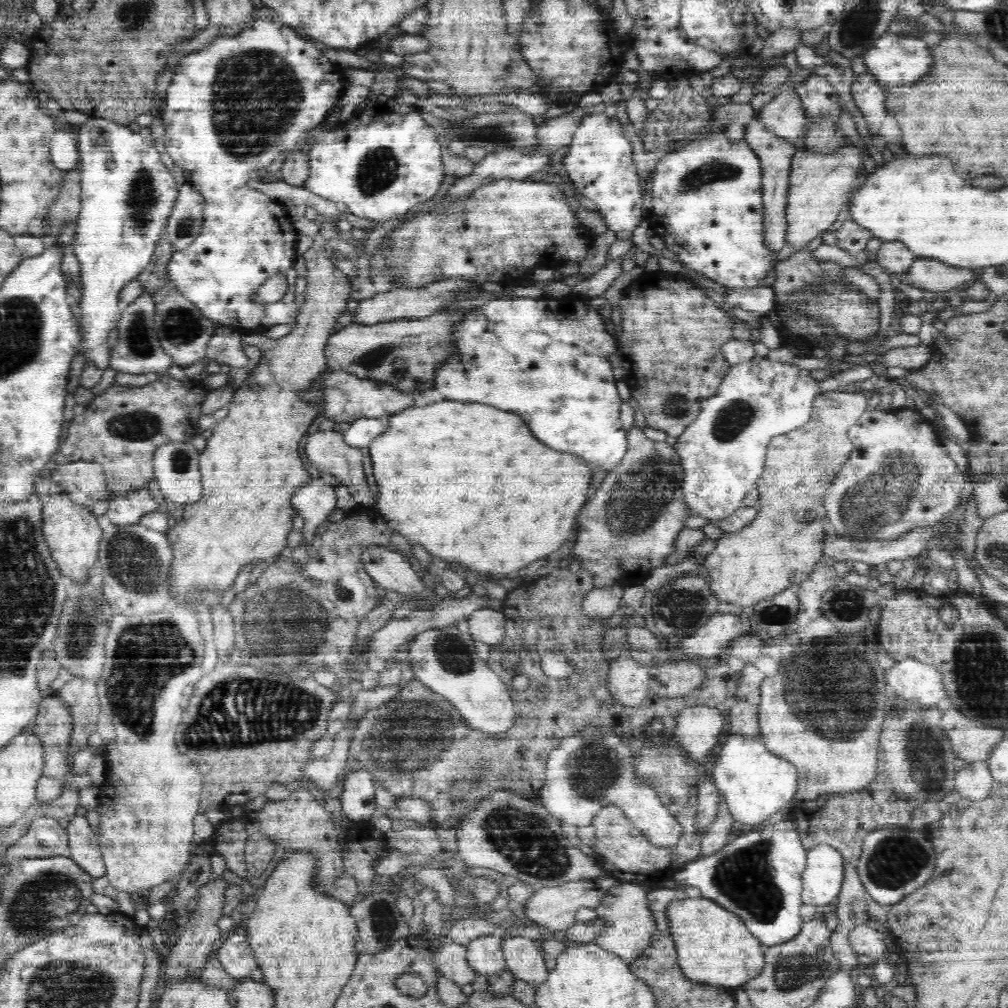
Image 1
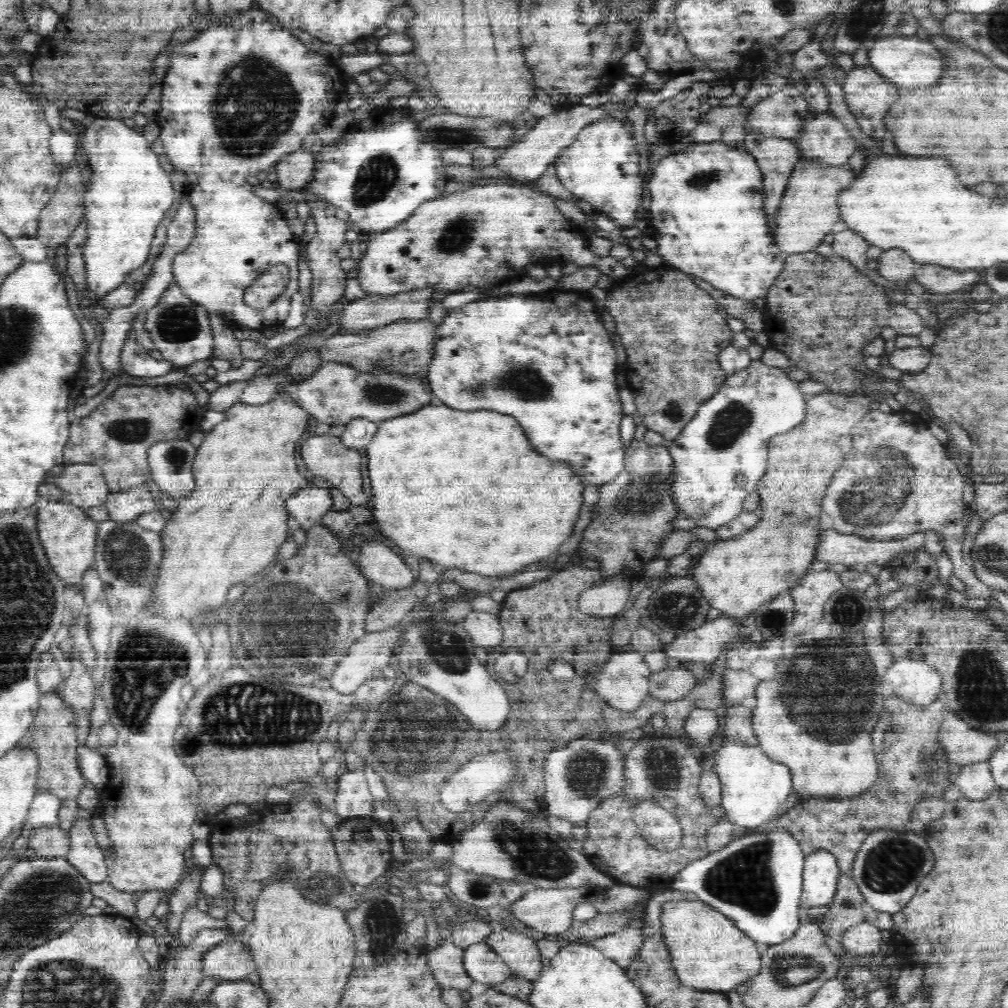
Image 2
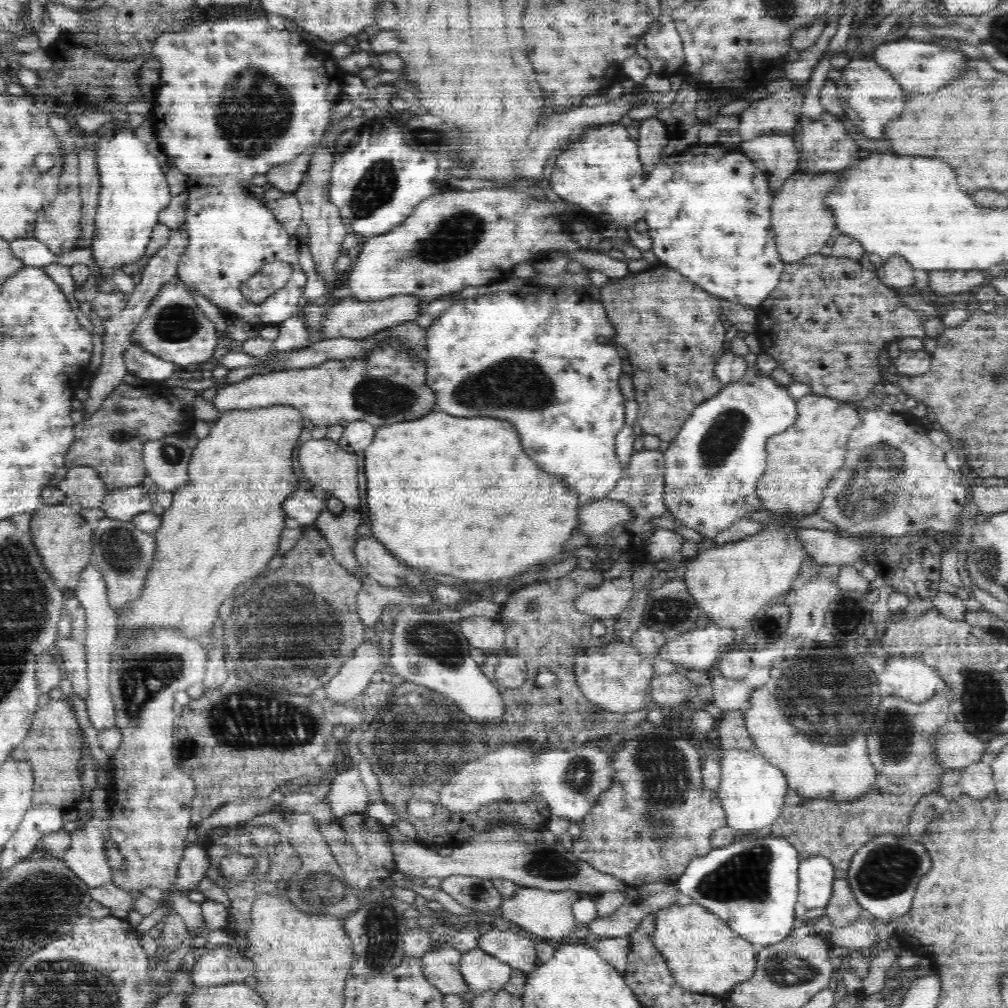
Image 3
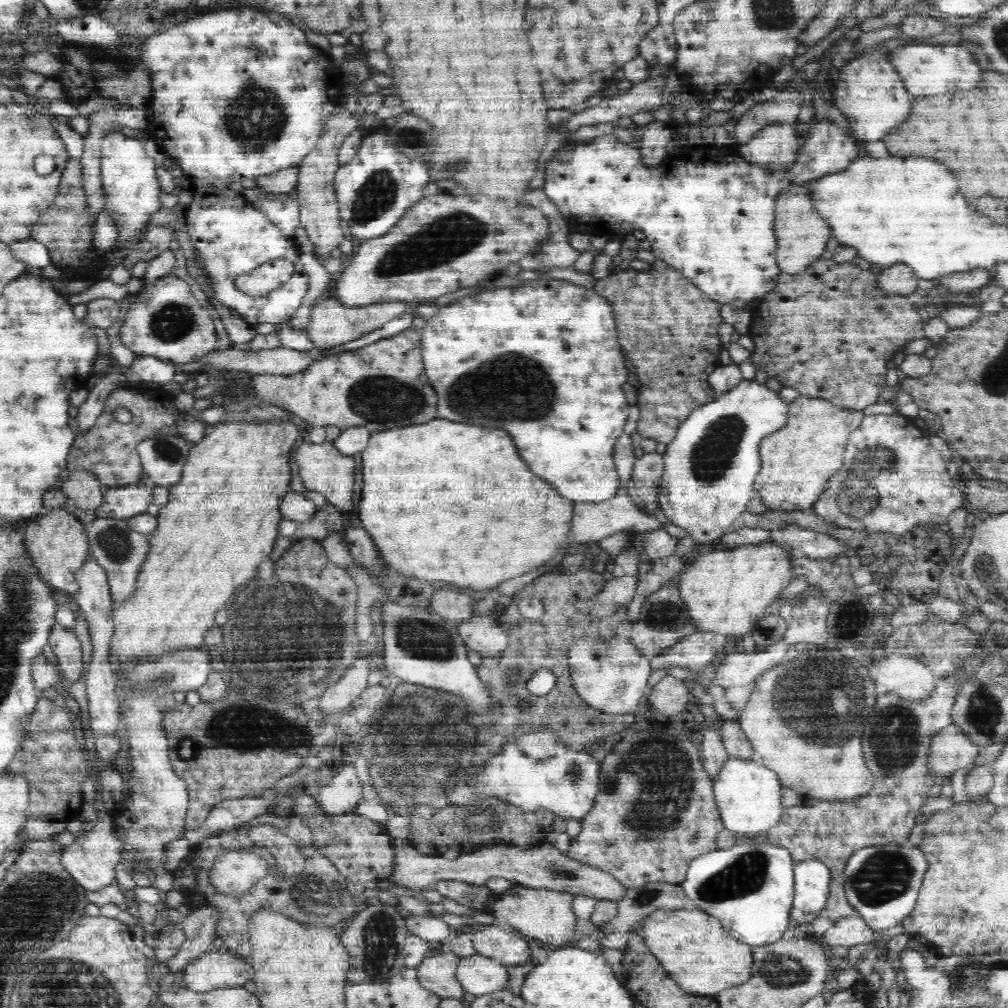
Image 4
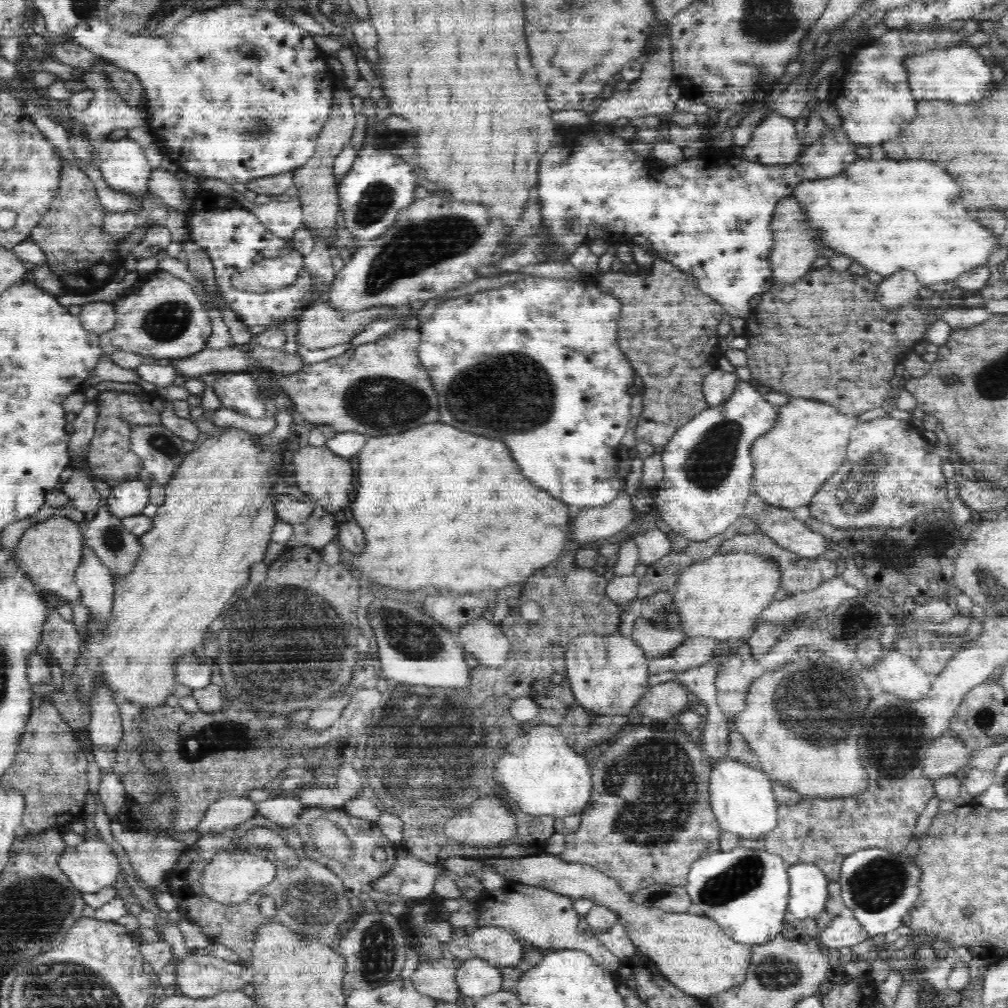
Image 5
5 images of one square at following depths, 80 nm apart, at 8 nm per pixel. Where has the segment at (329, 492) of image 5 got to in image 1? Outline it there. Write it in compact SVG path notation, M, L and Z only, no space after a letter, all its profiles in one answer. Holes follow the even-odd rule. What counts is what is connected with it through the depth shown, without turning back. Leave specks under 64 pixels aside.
M320 430L306 437L302 445L306 458L310 464L319 470L320 473L328 473L335 476L335 484L340 484L349 488L352 498L359 505L374 504L376 496L370 491L368 482L364 476L364 469L362 469L362 460L364 454L362 450L357 447L349 446L343 438L343 434L334 430Z

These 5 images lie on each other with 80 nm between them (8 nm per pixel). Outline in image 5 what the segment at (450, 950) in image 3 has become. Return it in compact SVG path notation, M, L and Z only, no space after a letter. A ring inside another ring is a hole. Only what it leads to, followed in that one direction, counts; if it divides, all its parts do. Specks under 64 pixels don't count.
M457 960L422 961L411 974L414 988L422 995L440 1002L460 1002L462 995L456 982Z

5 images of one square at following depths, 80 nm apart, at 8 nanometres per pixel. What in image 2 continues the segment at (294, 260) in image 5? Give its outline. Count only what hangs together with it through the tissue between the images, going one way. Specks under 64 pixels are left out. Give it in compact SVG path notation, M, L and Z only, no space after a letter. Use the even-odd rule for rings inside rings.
M272 265L258 280L244 292L244 301L247 306L262 309L268 308L272 302L276 302L280 294L289 285L289 270L286 265Z

